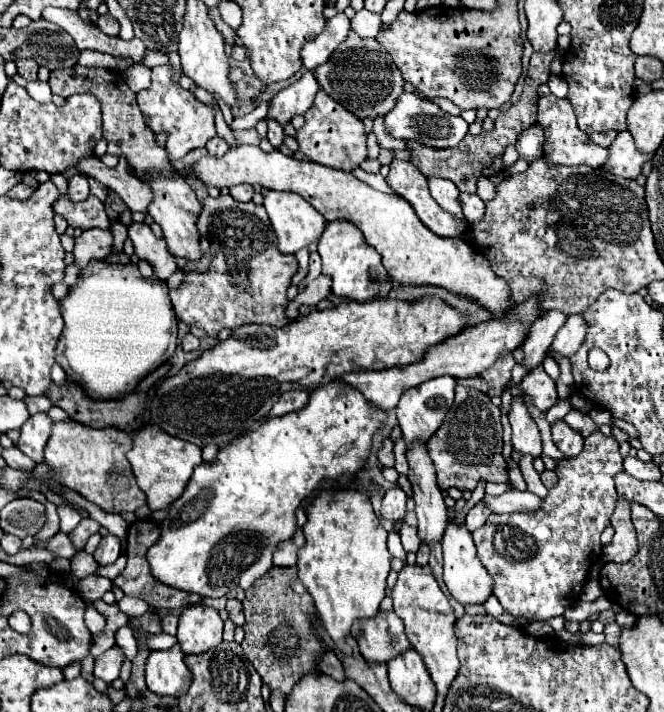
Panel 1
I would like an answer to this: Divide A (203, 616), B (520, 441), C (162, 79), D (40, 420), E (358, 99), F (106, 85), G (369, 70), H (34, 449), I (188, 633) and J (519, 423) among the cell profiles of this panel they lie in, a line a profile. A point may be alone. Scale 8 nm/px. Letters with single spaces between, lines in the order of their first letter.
A I
B J
C
D H
E G
F

